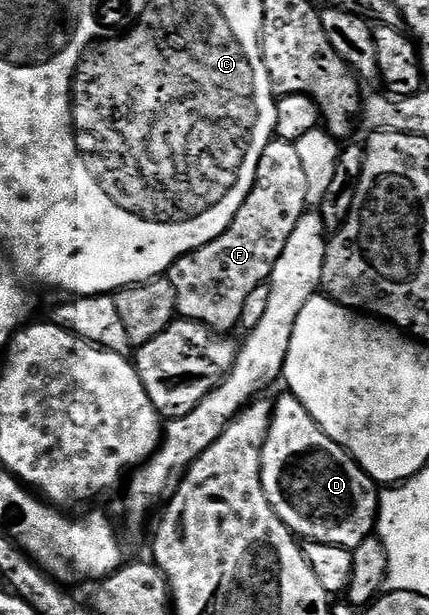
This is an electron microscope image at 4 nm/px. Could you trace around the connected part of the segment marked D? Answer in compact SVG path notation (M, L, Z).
M283 393L283 396L281 396L279 400L277 398L274 400L271 413L271 425L269 427L269 433L265 437L265 445L262 449L261 485L265 489L265 497L269 497L269 505L273 505L277 517L281 517L283 524L285 524L290 531L294 531L300 540L354 549L357 545L361 545L361 541L372 538L379 521L380 488L374 479L371 479L363 472L359 462L341 445L337 445L337 441L333 441L333 437L329 437L329 433L325 433L325 429L321 429L321 425L317 425L317 421L313 421L313 417L309 417L309 409L305 409L305 405L301 405L301 401L297 401L295 395Z

